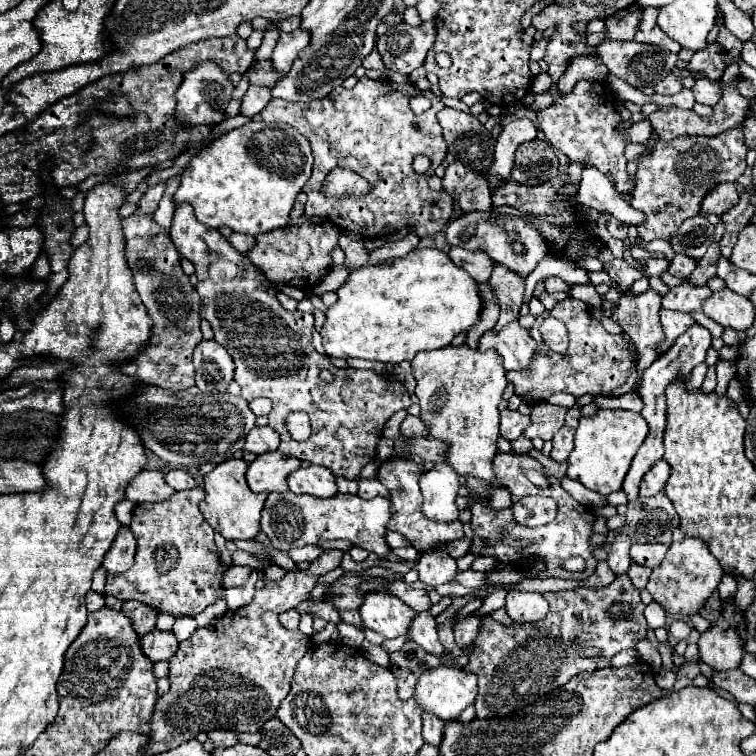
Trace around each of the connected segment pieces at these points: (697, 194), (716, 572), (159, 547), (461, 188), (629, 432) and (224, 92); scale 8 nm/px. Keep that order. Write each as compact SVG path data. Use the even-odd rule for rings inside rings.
M738 127L728 131L728 133L706 139L706 145L712 147L712 149L710 151L700 149L700 137L676 137L676 141L658 141L652 147L650 155L640 157L638 171L636 171L638 181L636 181L630 203L632 203L634 209L640 209L644 213L644 217L646 217L644 225L638 225L638 235L642 239L652 241L652 239L672 237L672 233L676 233L676 229L682 225L684 219L694 217L694 215L700 213L700 203L702 203L702 199L704 199L704 195L708 191L712 191L720 183L736 181L744 173L744 169L746 169L746 151L748 149L742 149L742 133L738 131Z
M684 537L680 543L672 543L664 561L652 569L648 591L652 599L664 607L664 611L678 619L688 619L700 613L710 595L718 589L722 575L724 571L716 557L710 553L708 545L696 537Z
M196 487L176 491L168 501L136 505L130 525L138 539L136 563L130 571L106 577L108 595L114 595L122 601L142 601L158 607L158 613L166 611L174 617L198 615L216 601L216 591L222 591L222 575L230 565L220 561L214 545L214 529L198 511L198 501L202 497L204 489Z
M460 161L448 165L446 175L442 177L444 191L454 199L454 203L466 211L486 211L492 209L490 189L484 177L464 167Z
M598 409L592 417L582 417L574 437L574 449L568 457L568 477L580 481L584 487L610 495L622 489L630 461L648 435L648 423L640 413L624 409Z
M200 63L190 73L184 75L184 81L182 81L180 89L176 91L176 99L178 99L176 117L180 121L192 121L192 125L220 123L222 115L226 111L226 105L232 99L232 91L234 91L234 87L232 87L228 75L216 63Z

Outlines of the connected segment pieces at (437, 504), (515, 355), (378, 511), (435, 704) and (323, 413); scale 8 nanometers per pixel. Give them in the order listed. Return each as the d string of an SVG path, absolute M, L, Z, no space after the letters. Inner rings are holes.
M436 463L430 471L420 477L420 491L424 497L422 513L432 521L456 521L458 507L454 499L458 497L460 479L446 463Z
M510 323L498 335L492 335L490 331L482 335L480 351L488 349L496 349L496 353L502 355L506 371L520 371L528 369L528 365L532 363L532 357L536 353L536 341L518 323Z
M292 491L284 493L270 493L264 509L262 509L262 523L260 529L272 539L274 547L280 551L288 551L292 547L314 545L326 539L346 539L368 553L376 553L380 557L390 555L390 547L386 543L388 521L392 513L392 503L388 497L374 497L370 501L358 495L344 495L338 493L330 499L320 499L312 495L294 495Z
M438 665L420 675L414 699L426 713L454 721L476 699L476 675L464 669Z
M188 203L180 205L172 219L170 237L178 249L178 253L190 259L196 267L196 291L202 299L200 317L206 319L214 331L214 341L224 345L234 359L236 371L234 381L242 387L242 397L252 401L254 397L268 397L272 399L272 411L268 413L270 427L280 433L282 443L278 447L280 453L288 453L302 461L310 461L314 465L328 467L334 475L344 475L348 479L358 479L360 469L374 459L378 439L382 437L384 423L400 409L408 409L412 405L410 393L406 387L386 375L378 375L370 369L338 369L326 357L318 355L312 347L312 331L314 331L314 317L312 313L302 311L284 311L284 307L276 299L276 287L264 279L264 273L248 261L246 255L236 251L228 239L220 235L218 229L208 229L196 221L192 207ZM328 369L334 375L334 381L326 383L320 379L320 371ZM294 411L306 411L310 415L312 435L306 441L292 439L290 431L286 429L286 419Z

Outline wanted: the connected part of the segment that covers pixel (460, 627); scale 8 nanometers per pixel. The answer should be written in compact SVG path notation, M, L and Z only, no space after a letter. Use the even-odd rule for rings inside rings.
M470 615L470 617L466 617L464 621L454 623L454 641L456 641L456 645L458 645L460 649L466 649L466 647L478 637L480 625L482 625L484 617L486 617L486 615L482 615L482 617Z

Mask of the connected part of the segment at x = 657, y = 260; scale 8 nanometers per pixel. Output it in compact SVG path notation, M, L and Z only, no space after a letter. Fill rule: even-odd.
M650 257L650 259L646 261L646 271L644 271L644 275L646 275L646 277L660 275L662 271L668 269L668 265L670 265L670 261L668 261L666 257Z

